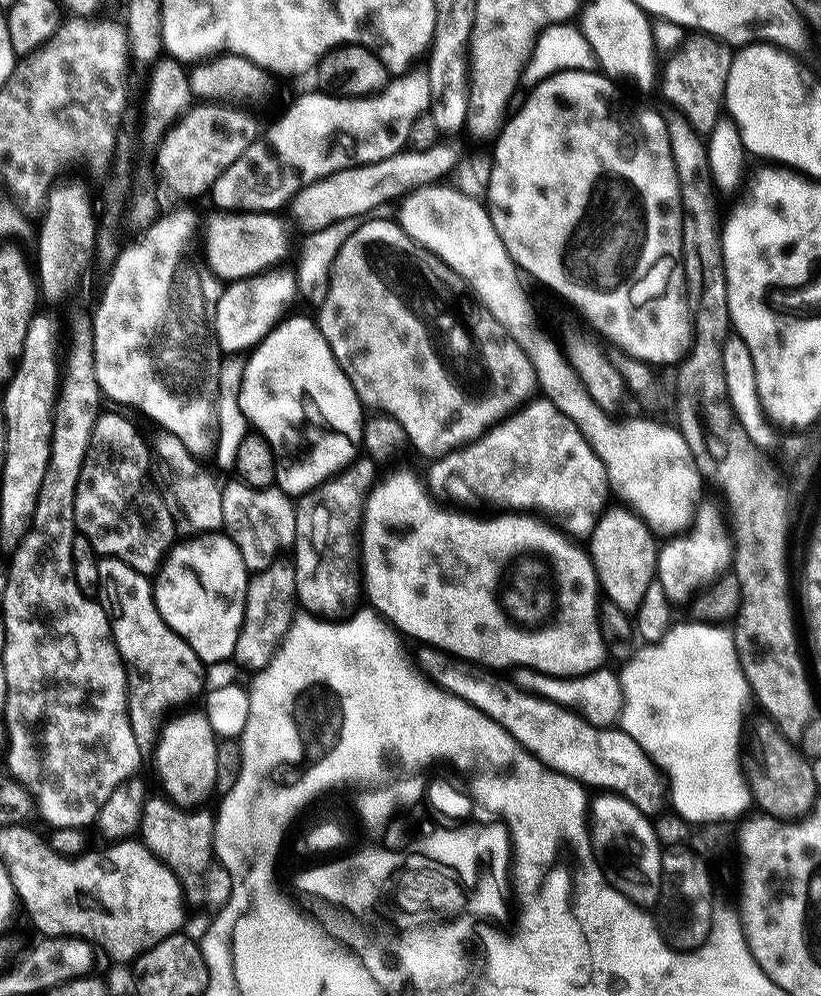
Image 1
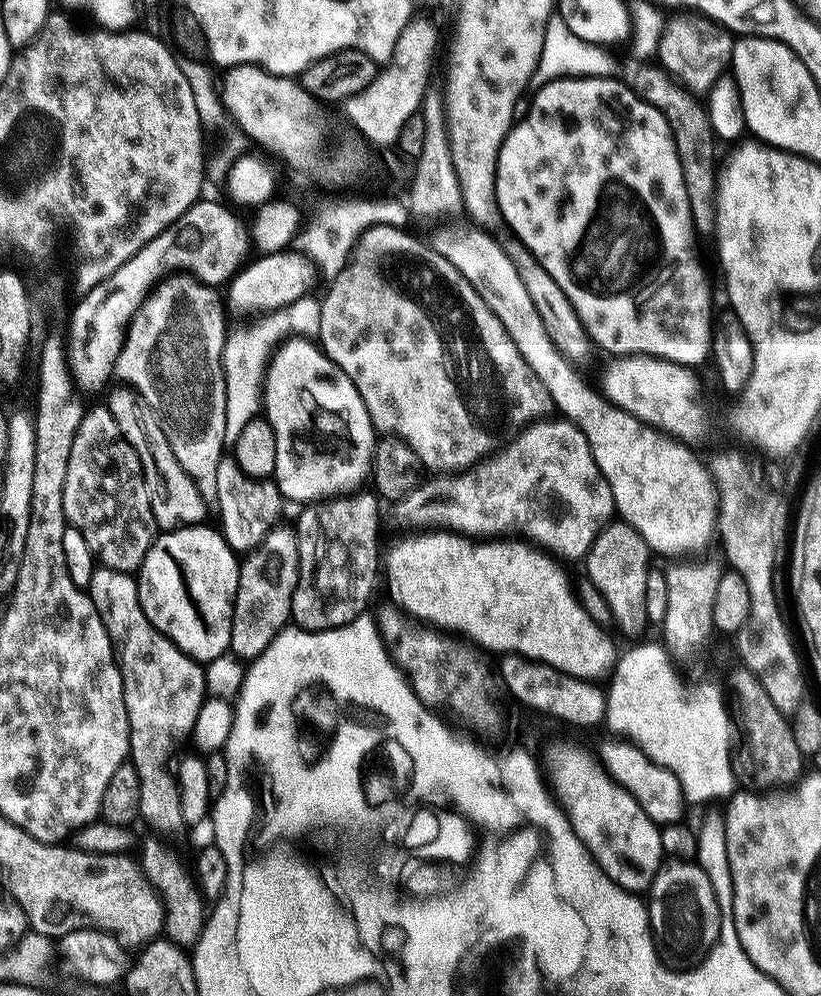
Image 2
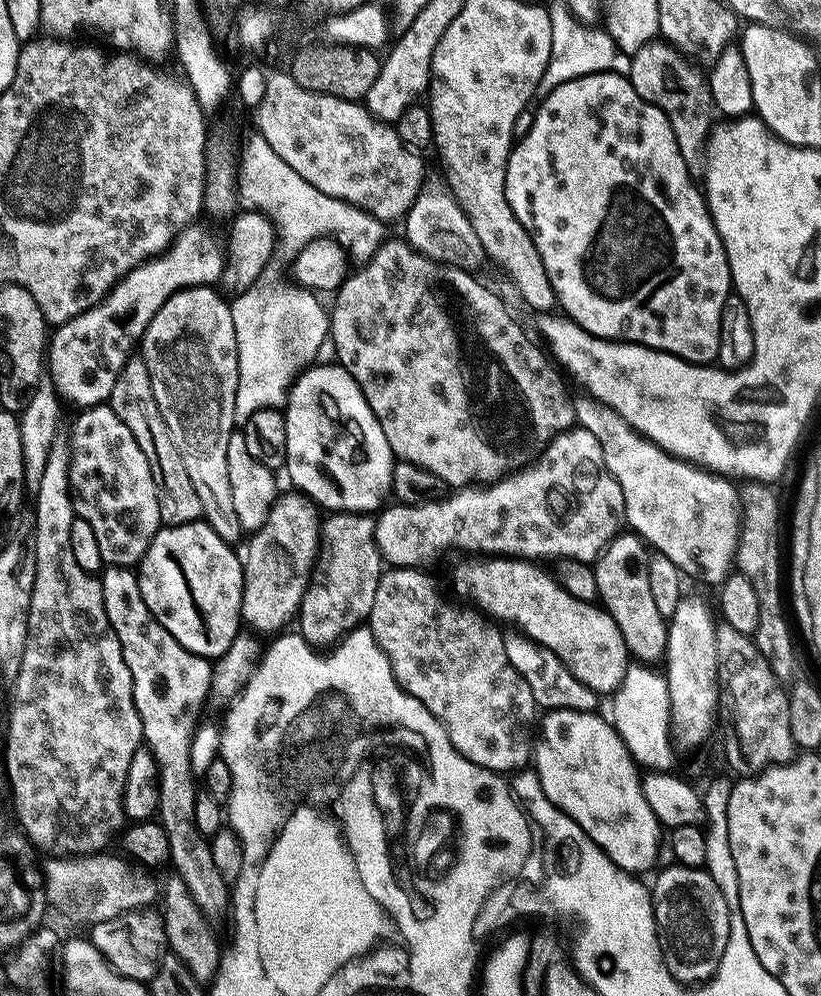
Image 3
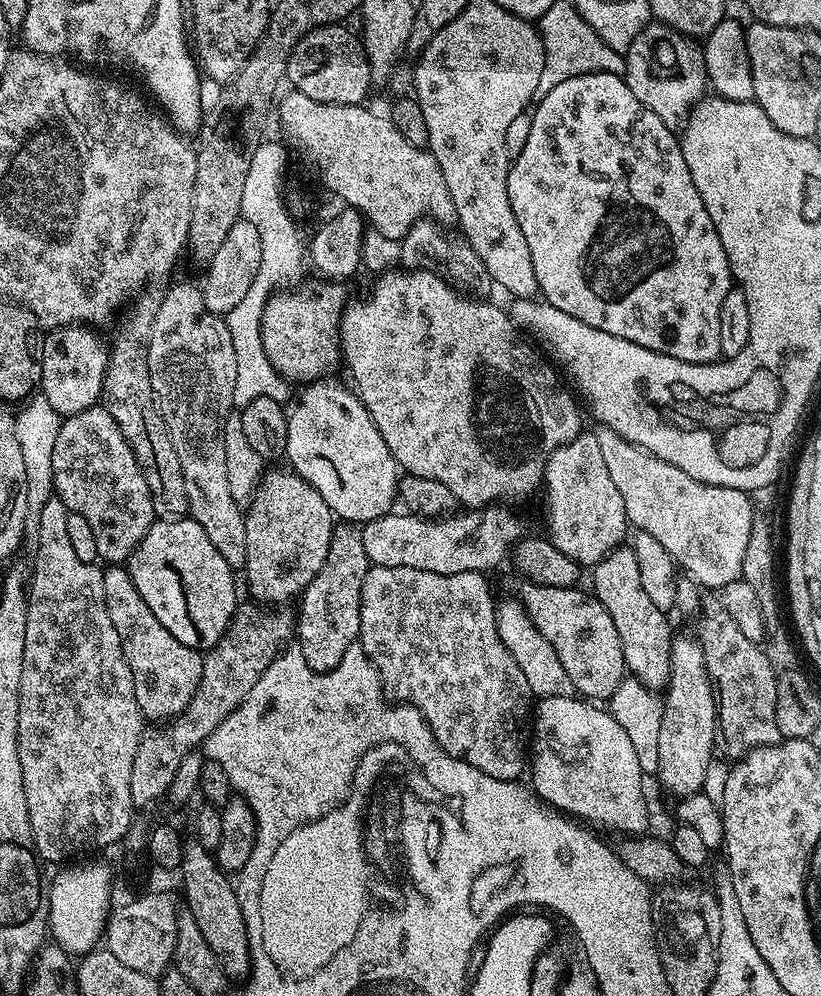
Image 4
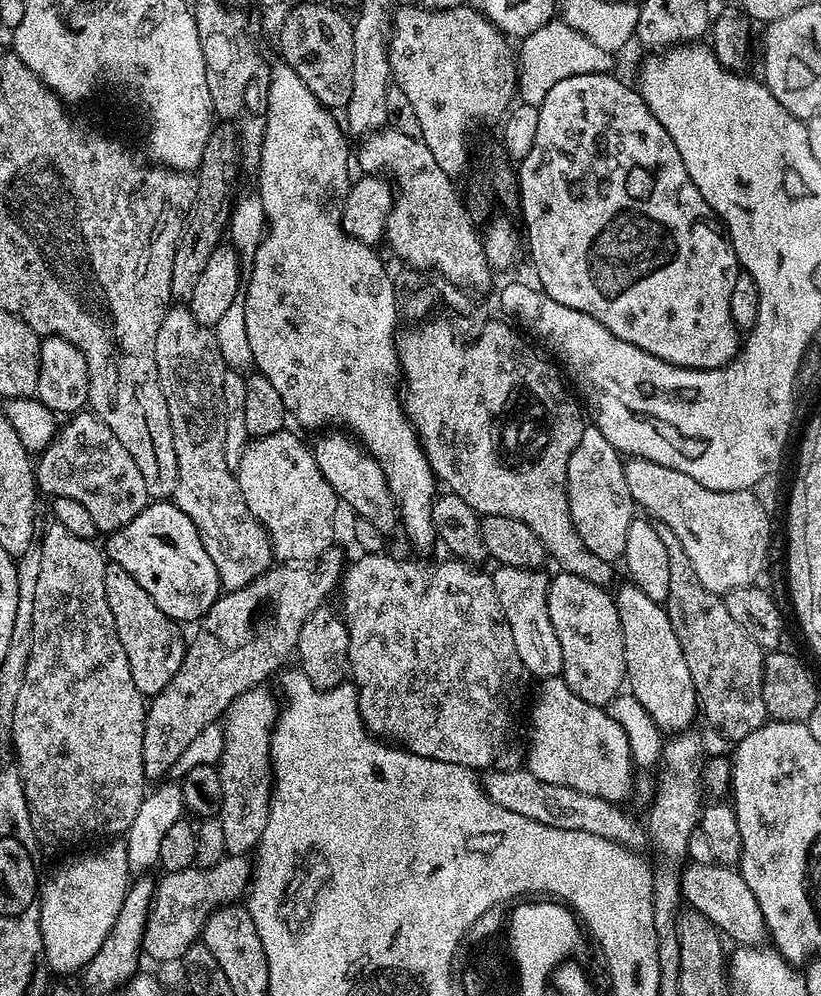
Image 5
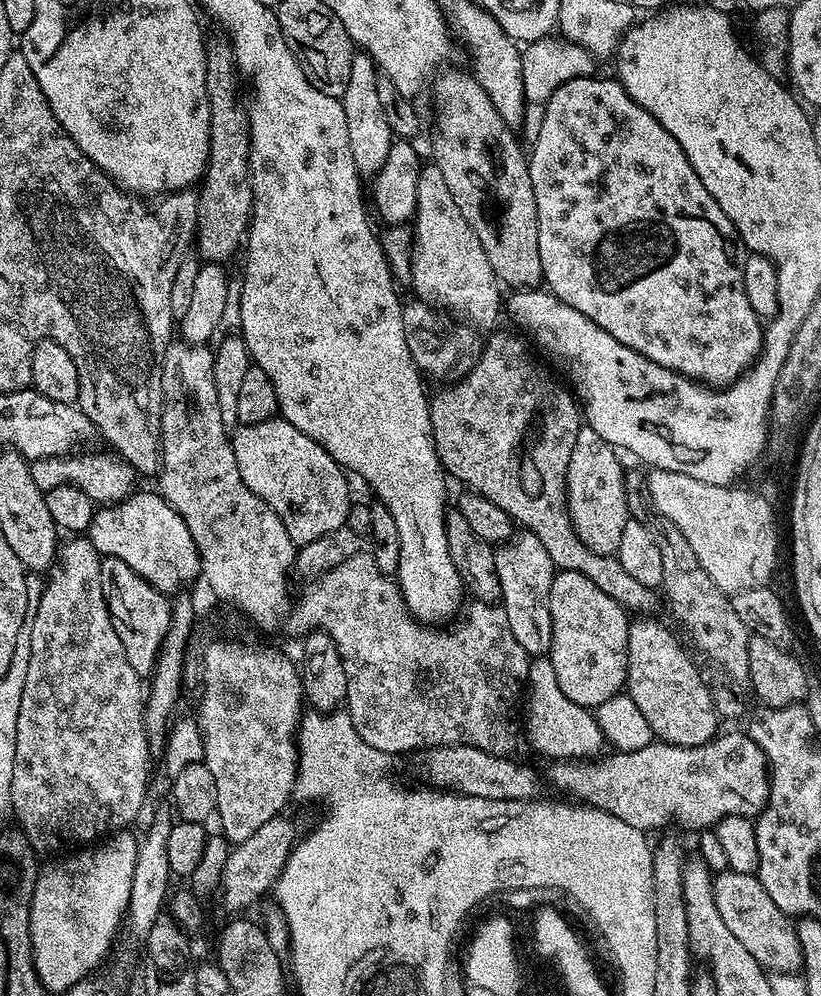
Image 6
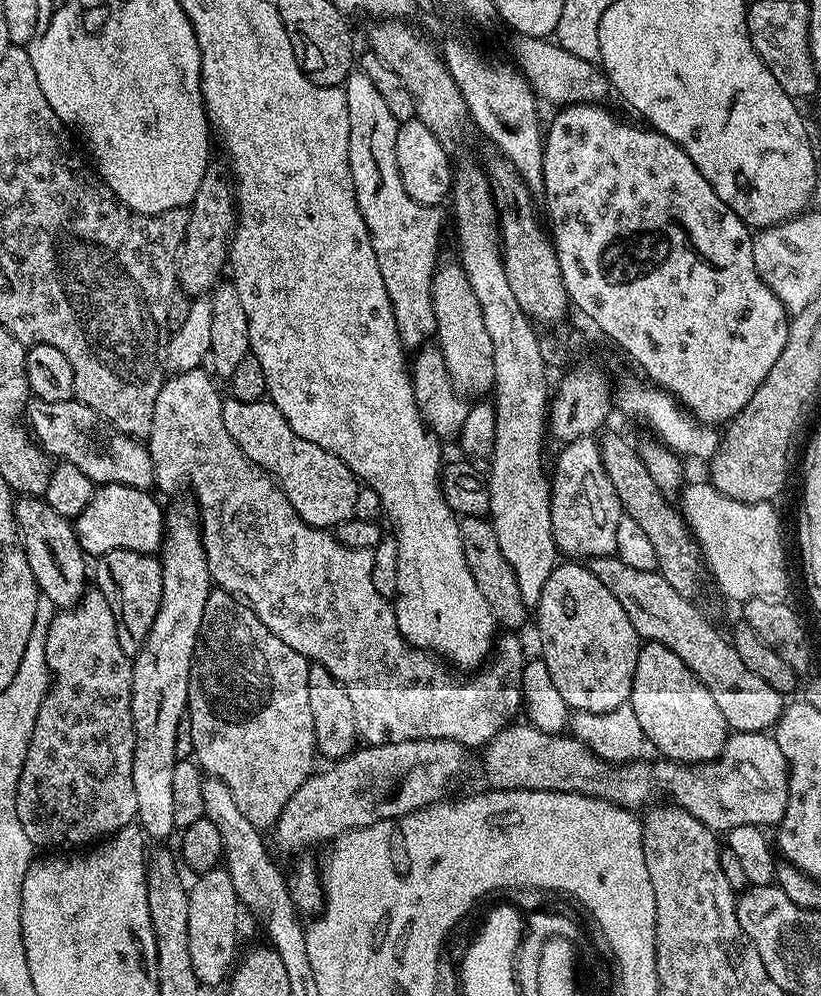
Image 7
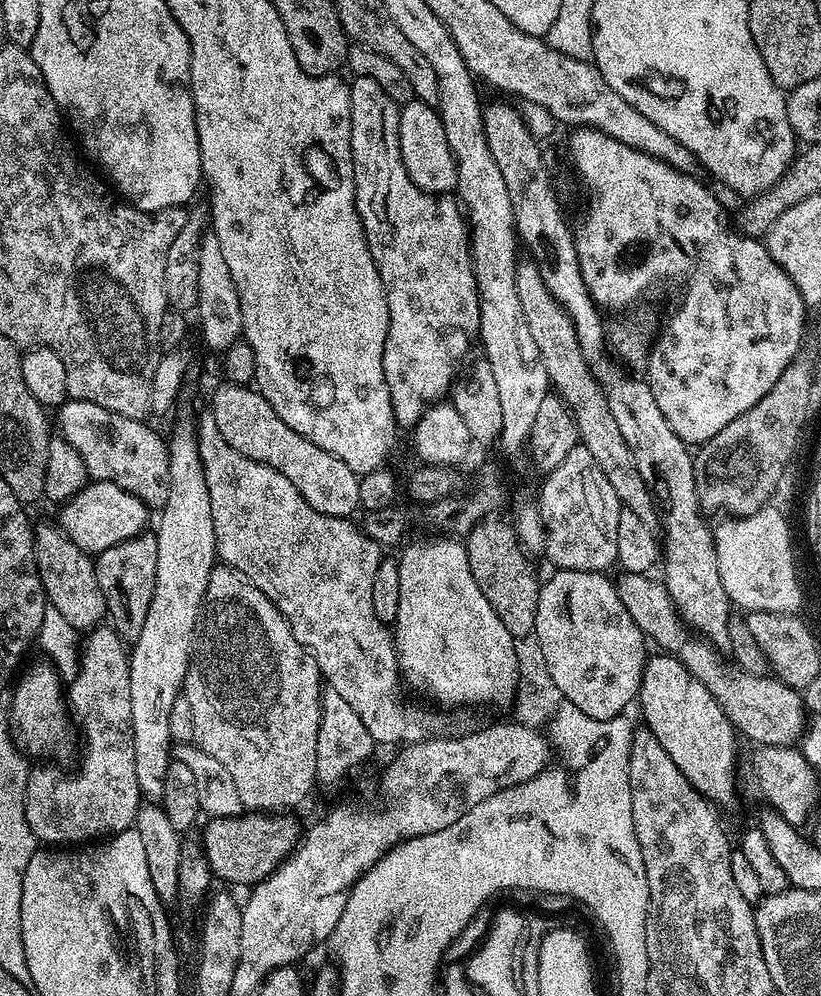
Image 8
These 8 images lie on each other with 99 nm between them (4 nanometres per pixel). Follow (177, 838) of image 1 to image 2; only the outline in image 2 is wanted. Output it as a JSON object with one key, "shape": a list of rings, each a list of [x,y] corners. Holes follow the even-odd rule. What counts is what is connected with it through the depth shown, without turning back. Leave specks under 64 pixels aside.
{"shape":[[[148,840],[144,849],[138,853],[140,867],[143,868],[149,880],[156,885],[164,901],[164,931],[163,935],[174,944],[181,946],[195,945],[199,940],[206,919],[206,901],[200,892],[193,869],[184,865],[184,860],[168,844],[160,840]]]}

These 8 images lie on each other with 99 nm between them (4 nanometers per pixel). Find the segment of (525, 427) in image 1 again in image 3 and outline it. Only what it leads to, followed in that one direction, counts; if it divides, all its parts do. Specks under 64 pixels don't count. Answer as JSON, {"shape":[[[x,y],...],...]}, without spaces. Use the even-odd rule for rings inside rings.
{"shape":[[[579,426],[559,432],[535,459],[487,486],[457,488],[425,504],[396,502],[393,505],[375,517],[374,530],[383,563],[393,568],[428,566],[424,564],[452,547],[464,552],[460,554],[483,554],[488,558],[523,558],[533,562],[577,560],[592,564],[626,524],[622,486],[618,486],[614,474],[606,470],[606,458],[602,458],[598,438]]]}

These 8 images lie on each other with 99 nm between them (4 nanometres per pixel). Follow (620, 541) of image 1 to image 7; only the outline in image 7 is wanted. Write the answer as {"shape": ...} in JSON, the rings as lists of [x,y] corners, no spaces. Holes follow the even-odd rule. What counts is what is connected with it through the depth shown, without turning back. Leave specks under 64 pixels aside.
{"shape":[[[661,644],[640,645],[630,707],[638,717],[638,726],[642,726],[645,741],[651,747],[653,744],[668,762],[706,764],[716,760],[730,735],[726,718],[722,718],[710,690],[698,682],[674,650],[666,650]]]}

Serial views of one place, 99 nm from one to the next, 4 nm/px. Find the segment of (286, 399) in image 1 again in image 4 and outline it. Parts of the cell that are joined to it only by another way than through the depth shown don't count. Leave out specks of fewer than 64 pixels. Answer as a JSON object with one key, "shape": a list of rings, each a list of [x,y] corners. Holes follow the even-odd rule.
{"shape":[[[321,378],[311,381],[311,383],[305,387],[308,389],[301,394],[300,401],[296,404],[296,409],[291,409],[288,417],[286,460],[292,463],[289,465],[297,476],[301,476],[303,480],[310,482],[310,486],[314,486],[314,490],[318,490],[318,494],[324,496],[324,501],[330,506],[333,517],[339,518],[344,522],[363,522],[365,520],[373,520],[374,518],[382,518],[393,511],[394,505],[398,500],[398,465],[396,459],[390,454],[390,450],[386,446],[382,434],[378,434],[378,426],[374,426],[374,422],[370,418],[370,414],[366,410],[366,406],[361,402],[359,396],[356,395],[351,387],[343,388],[338,381],[332,379],[336,378]]]}

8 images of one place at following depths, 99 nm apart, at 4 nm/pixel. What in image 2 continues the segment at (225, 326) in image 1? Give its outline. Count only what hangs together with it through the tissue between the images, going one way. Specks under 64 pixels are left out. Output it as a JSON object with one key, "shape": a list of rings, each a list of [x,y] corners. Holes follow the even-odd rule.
{"shape":[[[293,250],[258,255],[256,261],[245,263],[227,285],[226,308],[236,316],[271,314],[285,308],[290,302],[309,295],[314,266],[307,256]]]}

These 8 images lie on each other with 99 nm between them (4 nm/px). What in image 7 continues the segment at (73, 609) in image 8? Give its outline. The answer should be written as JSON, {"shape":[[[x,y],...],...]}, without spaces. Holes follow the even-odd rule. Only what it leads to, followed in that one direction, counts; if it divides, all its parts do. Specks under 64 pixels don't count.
{"shape":[[[20,496],[14,507],[16,527],[24,545],[26,562],[30,562],[30,570],[34,570],[36,585],[57,609],[71,608],[84,595],[90,580],[89,565],[88,568],[84,565],[86,553],[80,548],[80,539],[76,536],[73,521],[58,514],[54,506],[35,496]]]}

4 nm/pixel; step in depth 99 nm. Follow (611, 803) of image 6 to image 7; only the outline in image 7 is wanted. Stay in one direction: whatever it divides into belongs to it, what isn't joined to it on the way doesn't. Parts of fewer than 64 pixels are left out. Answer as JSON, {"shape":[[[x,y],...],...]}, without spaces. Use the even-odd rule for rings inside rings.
{"shape":[[[513,722],[504,728],[489,742],[483,745],[484,776],[496,790],[525,788],[535,792],[578,792],[582,796],[597,796],[599,800],[610,800],[614,804],[629,810],[640,810],[649,803],[648,776],[665,784],[672,791],[672,796],[679,807],[685,808],[694,818],[707,826],[711,832],[726,834],[734,826],[758,824],[761,826],[779,825],[786,814],[788,805],[788,763],[778,746],[775,735],[762,732],[732,732],[718,758],[706,764],[661,763],[661,768],[648,768],[644,762],[629,762],[619,766],[608,763],[600,756],[595,756],[587,743],[576,739],[571,734],[543,732],[527,722]]]}

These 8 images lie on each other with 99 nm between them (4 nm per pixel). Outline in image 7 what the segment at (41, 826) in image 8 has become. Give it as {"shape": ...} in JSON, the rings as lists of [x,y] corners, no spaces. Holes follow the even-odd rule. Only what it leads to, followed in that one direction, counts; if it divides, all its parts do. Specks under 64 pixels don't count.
{"shape":[[[92,586],[80,597],[71,608],[57,611],[50,622],[46,634],[46,662],[51,676],[50,687],[44,694],[44,701],[38,710],[38,718],[34,722],[32,739],[28,742],[26,762],[22,766],[22,774],[18,778],[16,791],[16,809],[18,822],[22,822],[22,830],[26,830],[26,838],[40,850],[60,850],[63,844],[68,846],[84,846],[89,842],[99,841],[109,834],[124,828],[137,819],[136,807],[138,798],[134,798],[134,722],[132,721],[132,660],[122,650],[118,642],[118,630],[114,622],[114,614],[110,610],[110,602],[101,594],[99,588]]]}

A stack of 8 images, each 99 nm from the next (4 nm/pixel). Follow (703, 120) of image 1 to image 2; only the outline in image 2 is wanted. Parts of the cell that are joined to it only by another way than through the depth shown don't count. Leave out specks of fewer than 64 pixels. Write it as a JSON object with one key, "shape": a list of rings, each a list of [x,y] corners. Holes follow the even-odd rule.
{"shape":[[[685,16],[672,19],[665,25],[659,42],[659,65],[687,92],[694,96],[707,95],[727,71],[735,44],[733,35],[707,17]]]}

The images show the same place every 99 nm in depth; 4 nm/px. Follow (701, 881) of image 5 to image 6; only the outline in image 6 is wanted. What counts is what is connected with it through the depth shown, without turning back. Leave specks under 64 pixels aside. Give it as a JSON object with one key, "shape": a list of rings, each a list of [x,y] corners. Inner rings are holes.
{"shape":[[[722,872],[713,879],[714,902],[718,906],[718,914],[722,914],[730,934],[754,954],[754,958],[772,974],[796,974],[804,963],[803,950],[800,948],[799,936],[793,921],[766,894],[756,876],[747,876],[737,872]]]}

